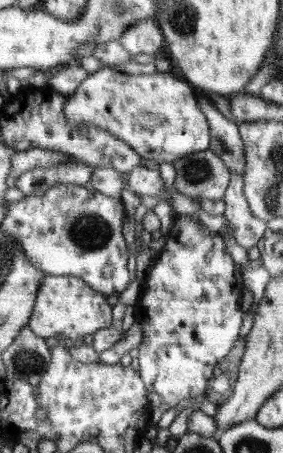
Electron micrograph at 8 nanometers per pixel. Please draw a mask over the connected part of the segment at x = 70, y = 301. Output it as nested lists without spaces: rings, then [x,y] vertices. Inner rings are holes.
[[[47,274],[37,290],[28,326],[43,340],[63,335],[66,341],[72,343],[111,326],[111,322],[112,305],[107,303],[107,296],[91,289],[78,277]]]

